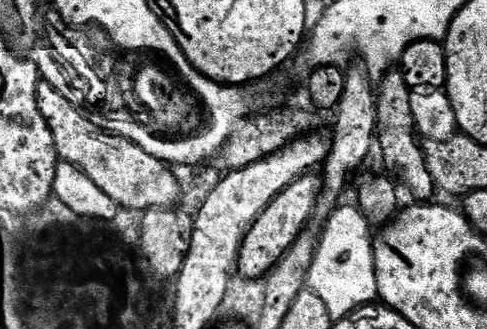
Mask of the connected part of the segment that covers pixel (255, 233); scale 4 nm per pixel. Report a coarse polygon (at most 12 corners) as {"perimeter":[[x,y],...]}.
{"perimeter":[[323,182],[270,201],[239,249],[241,278],[269,275],[311,222]]}

